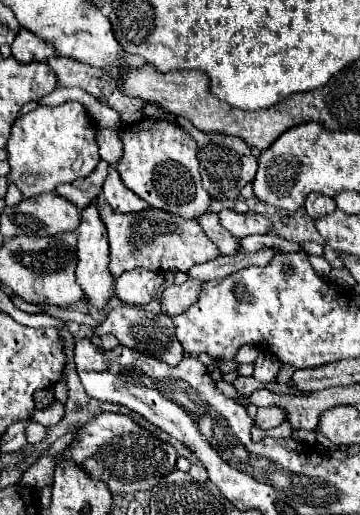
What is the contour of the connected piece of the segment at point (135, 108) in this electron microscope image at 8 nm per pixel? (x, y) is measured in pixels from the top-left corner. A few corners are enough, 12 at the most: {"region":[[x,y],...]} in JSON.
{"region":[[112,90],[106,104],[124,124],[142,118],[144,102]]}

